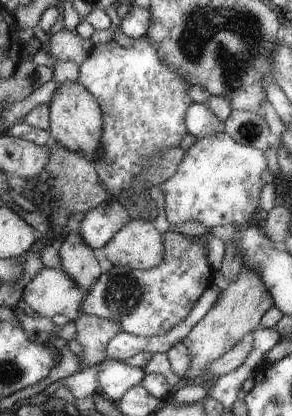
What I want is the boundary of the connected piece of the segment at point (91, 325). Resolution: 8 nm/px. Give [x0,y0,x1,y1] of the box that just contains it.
[74,313,122,371]

